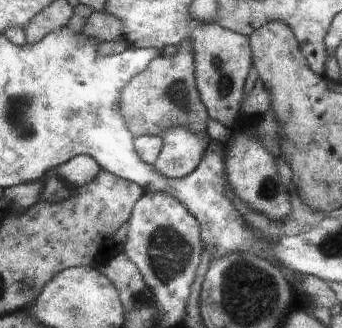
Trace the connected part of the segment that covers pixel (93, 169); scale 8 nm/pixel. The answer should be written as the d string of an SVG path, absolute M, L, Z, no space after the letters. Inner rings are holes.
M80 154L67 164L61 165L57 169L57 173L64 183L69 181L78 187L88 186L101 174L103 169L101 163L94 156Z

